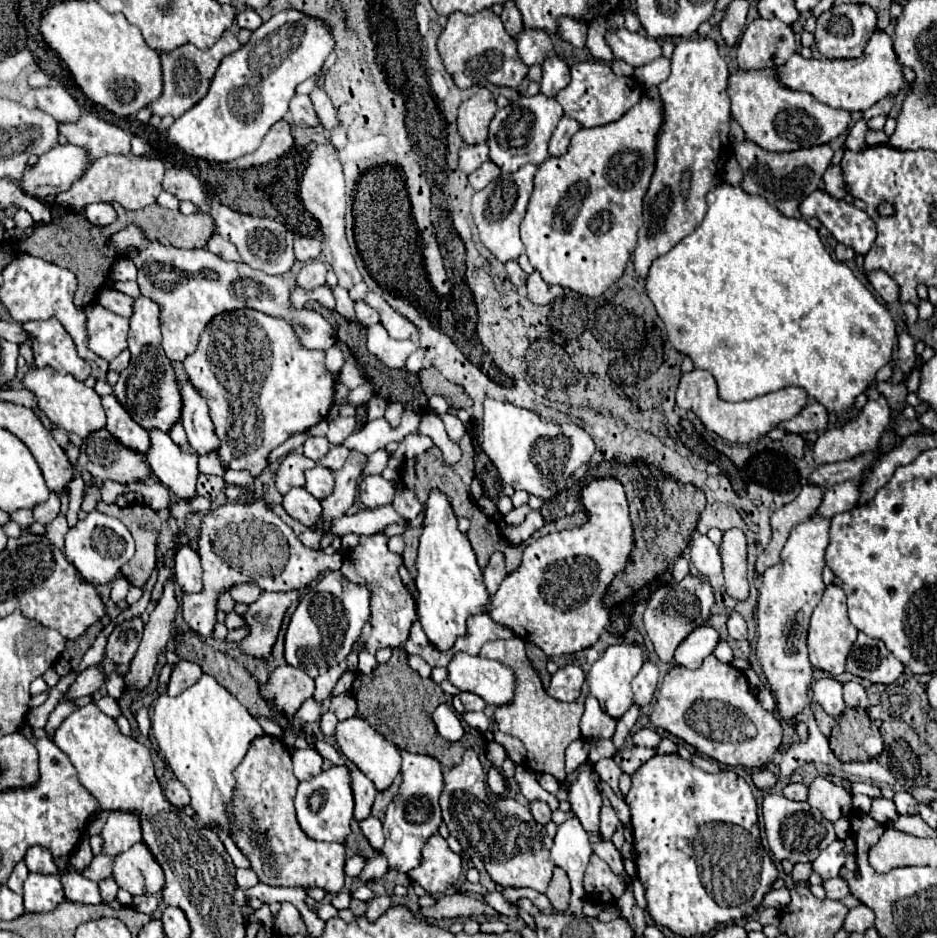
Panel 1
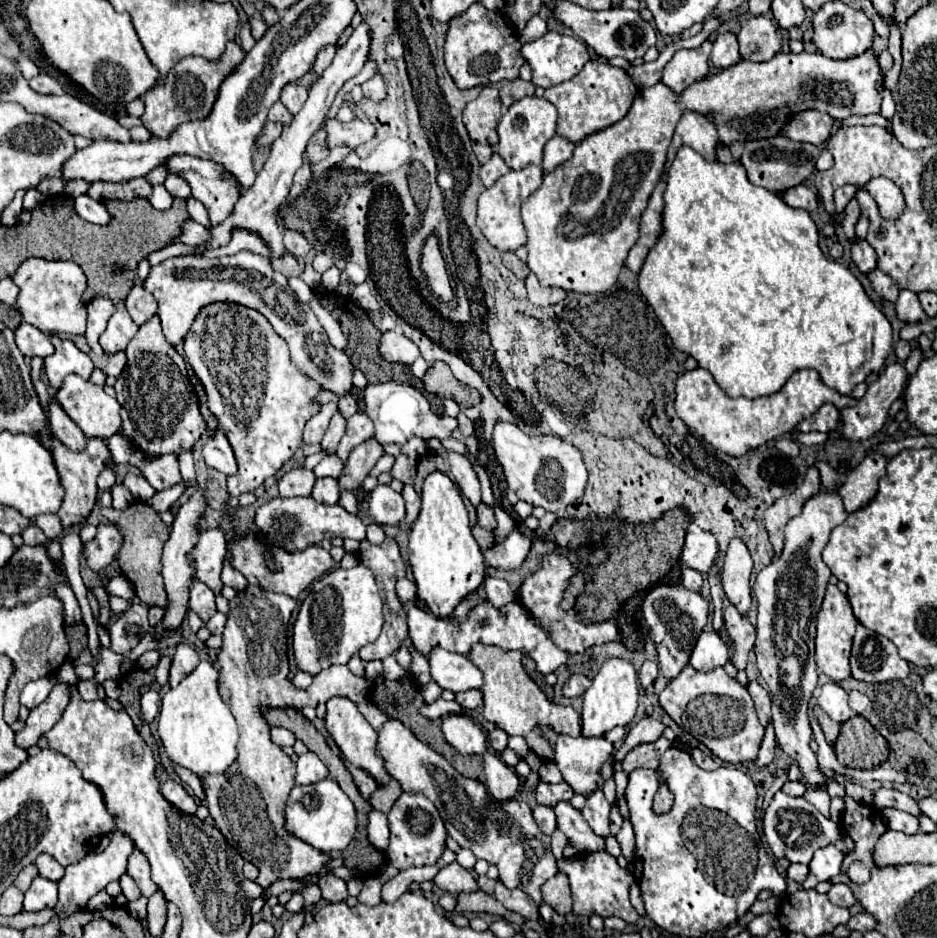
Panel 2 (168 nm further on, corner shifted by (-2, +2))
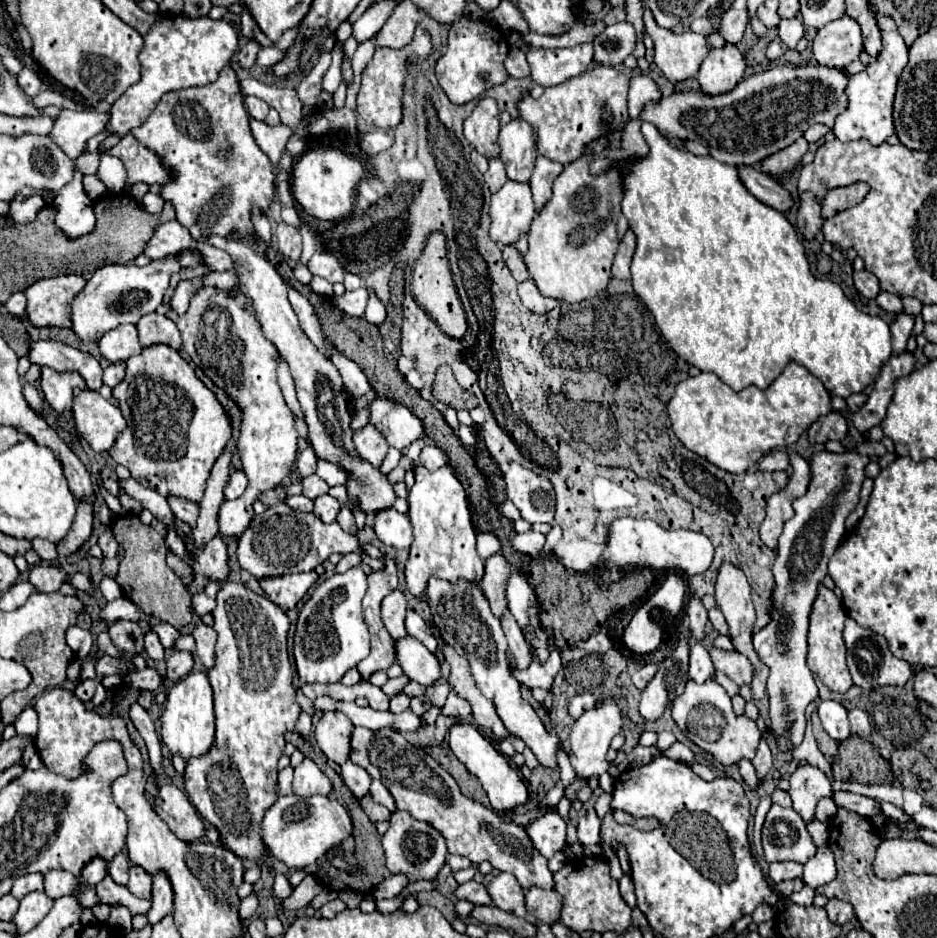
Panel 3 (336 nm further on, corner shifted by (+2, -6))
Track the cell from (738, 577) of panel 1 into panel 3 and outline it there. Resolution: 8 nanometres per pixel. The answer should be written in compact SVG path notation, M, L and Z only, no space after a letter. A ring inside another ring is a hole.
M723 563L721 569L719 569L719 575L717 575L717 583L715 583L715 599L717 599L717 605L719 609L723 611L727 623L729 623L729 629L731 629L731 641L735 645L735 649L739 653L743 653L751 665L753 665L753 681L751 681L751 689L753 689L753 699L761 699L765 697L765 681L767 681L767 675L769 675L769 669L759 663L759 657L751 645L751 635L753 635L753 623L755 623L755 611L753 611L753 603L751 603L751 595L749 595L749 583L747 583L747 577L745 573L731 565L731 563Z

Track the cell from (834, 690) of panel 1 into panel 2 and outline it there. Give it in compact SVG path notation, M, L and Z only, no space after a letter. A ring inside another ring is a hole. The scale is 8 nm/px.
M827 683L821 687L821 695L817 699L817 703L821 705L821 709L837 723L845 723L847 719L851 719L855 713L851 711L849 703L847 703L849 695L847 691L839 685L839 683Z

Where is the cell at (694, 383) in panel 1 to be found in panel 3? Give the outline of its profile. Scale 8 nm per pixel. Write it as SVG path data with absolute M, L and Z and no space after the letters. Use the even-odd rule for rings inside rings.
M789 363L789 367L773 381L765 391L757 387L747 387L745 391L731 391L715 373L699 373L697 377L689 377L681 381L667 405L671 427L677 439L699 457L705 457L713 465L729 473L745 473L751 465L755 465L767 451L783 449L793 445L813 421L831 411L831 395L825 391L823 383L811 375L805 367Z

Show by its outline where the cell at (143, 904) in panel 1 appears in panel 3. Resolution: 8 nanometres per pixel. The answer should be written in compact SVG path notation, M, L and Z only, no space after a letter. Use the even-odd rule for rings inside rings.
M121 853L111 861L109 873L111 873L111 877L113 877L113 881L117 885L127 885L129 883L129 859L127 859L127 853Z

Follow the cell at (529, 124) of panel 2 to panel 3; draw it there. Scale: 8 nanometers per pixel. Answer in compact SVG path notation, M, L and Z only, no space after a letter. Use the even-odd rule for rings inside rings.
M513 119L501 127L499 133L501 159L507 167L507 177L513 181L529 181L533 175L537 147L535 131L525 119Z

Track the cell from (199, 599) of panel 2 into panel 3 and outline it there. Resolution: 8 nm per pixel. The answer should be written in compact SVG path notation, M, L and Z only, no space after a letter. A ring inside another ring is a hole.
M199 621L193 629L193 637L197 641L197 655L201 659L201 663L209 669L213 667L213 655L215 655L215 641L217 641L217 633L213 627L205 625L203 621Z

